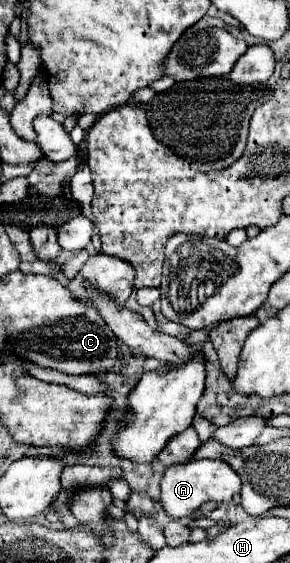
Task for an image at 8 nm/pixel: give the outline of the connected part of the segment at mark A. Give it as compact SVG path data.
M199 460L189 464L173 464L161 480L161 506L173 518L191 516L203 502L229 502L241 492L239 474L221 460Z

